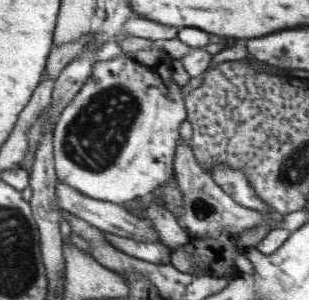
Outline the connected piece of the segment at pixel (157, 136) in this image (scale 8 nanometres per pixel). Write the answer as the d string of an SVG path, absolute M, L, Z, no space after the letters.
M158 44L149 51L135 51L116 59L98 61L90 79L61 113L55 126L55 169L58 182L87 197L123 204L148 200L157 188L169 186L175 178L175 155L181 137L181 123L188 121L183 86L173 78L177 60Z

